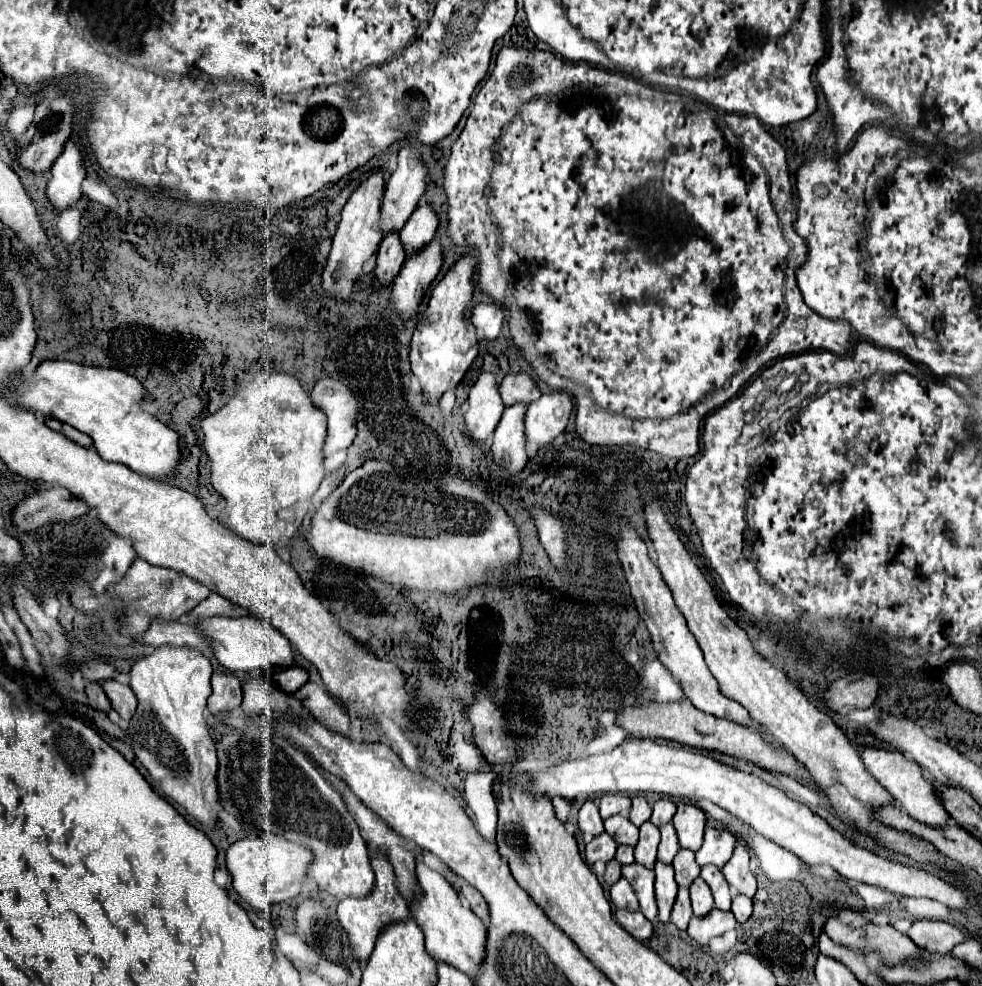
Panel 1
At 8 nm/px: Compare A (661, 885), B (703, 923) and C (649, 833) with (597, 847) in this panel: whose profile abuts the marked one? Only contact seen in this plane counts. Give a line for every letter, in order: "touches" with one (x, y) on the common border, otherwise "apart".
A: apart
B: apart
C: apart

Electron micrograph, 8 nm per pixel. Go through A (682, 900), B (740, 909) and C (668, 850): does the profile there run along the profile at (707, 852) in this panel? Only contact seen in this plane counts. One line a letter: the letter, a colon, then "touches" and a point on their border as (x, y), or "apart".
A: apart
B: apart
C: apart

